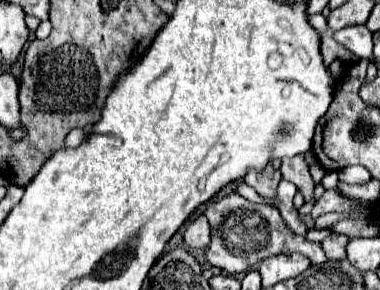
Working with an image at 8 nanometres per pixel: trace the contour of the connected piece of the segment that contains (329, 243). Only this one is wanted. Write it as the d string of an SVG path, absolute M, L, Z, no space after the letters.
M329 234L323 242L321 248L329 260L343 260L345 258L345 246L347 246L347 236L343 234Z

